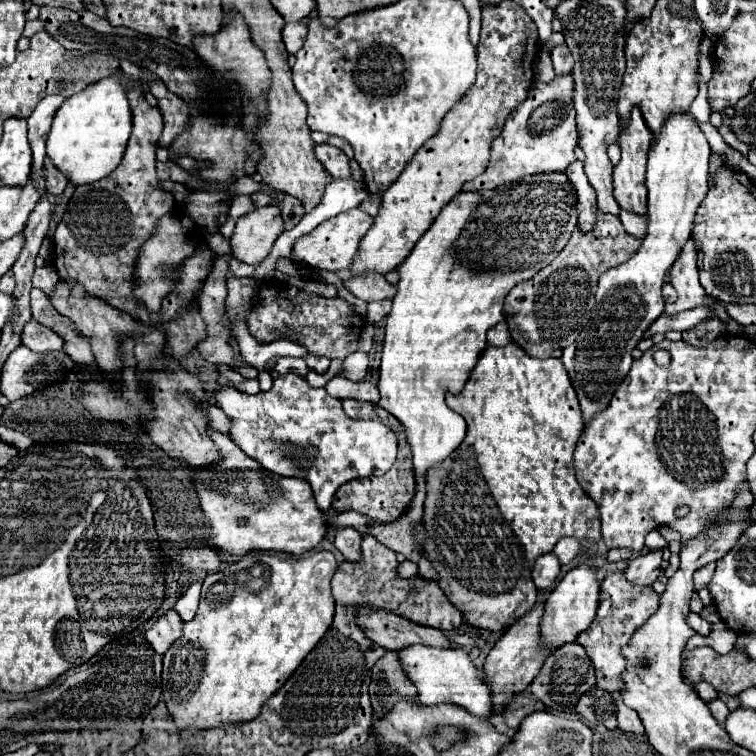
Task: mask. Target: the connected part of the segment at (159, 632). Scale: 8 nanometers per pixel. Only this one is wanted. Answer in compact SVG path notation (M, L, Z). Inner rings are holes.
M172 608L168 610L166 614L158 616L150 628L146 628L146 640L152 644L152 648L158 652L158 654L164 654L172 642L176 638L180 638L182 632L180 632L180 616L178 612Z

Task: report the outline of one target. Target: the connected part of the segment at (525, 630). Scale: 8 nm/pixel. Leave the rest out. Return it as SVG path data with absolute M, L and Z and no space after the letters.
M544 602L534 606L524 618L514 622L504 636L496 642L496 646L488 652L488 658L484 662L484 672L486 672L486 682L492 686L492 694L496 698L496 710L502 712L500 702L506 702L512 694L522 692L540 672L540 666L546 662L550 650L544 648L542 644L542 634L540 634L540 618L544 614Z

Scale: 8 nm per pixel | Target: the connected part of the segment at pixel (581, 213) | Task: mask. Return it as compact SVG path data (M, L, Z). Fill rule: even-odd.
M580 160L572 162L566 168L566 176L572 182L572 186L576 190L576 196L578 196L578 202L576 202L578 226L584 232L592 230L592 226L596 222L596 192L592 190L592 186L590 186L584 170L582 170L582 162Z

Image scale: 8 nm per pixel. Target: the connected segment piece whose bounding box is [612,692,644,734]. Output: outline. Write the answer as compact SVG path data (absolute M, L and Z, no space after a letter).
M614 692L614 702L616 702L616 708L618 708L618 728L624 730L624 732L634 732L634 734L642 734L644 732L644 726L638 718L638 714L628 708L620 696L620 692Z

